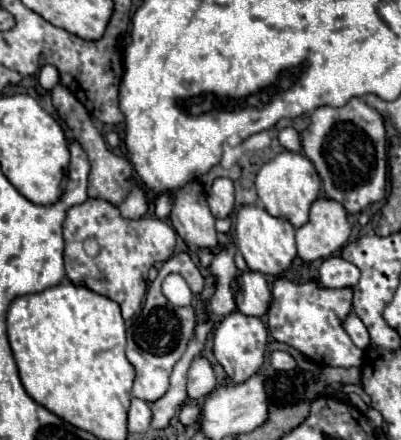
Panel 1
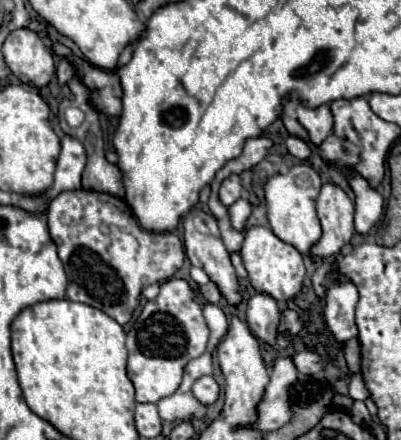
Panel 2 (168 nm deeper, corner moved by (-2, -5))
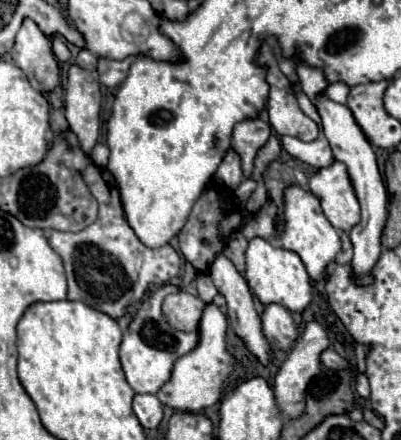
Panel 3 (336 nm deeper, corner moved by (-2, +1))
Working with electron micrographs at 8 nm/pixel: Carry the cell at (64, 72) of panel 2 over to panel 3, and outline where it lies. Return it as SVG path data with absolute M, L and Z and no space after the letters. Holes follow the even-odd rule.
M55 37L55 39L51 41L51 47L53 47L53 53L55 53L55 57L57 57L59 61L69 61L71 53L69 53L69 49L67 49L67 43L65 43L61 37Z

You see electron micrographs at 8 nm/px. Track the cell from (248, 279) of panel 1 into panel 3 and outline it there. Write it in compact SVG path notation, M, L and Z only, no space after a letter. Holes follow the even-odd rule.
M273 303L273 305L265 305L261 319L263 319L265 337L269 339L269 343L279 351L285 351L285 353L291 351L299 337L299 329L291 313L285 307Z

